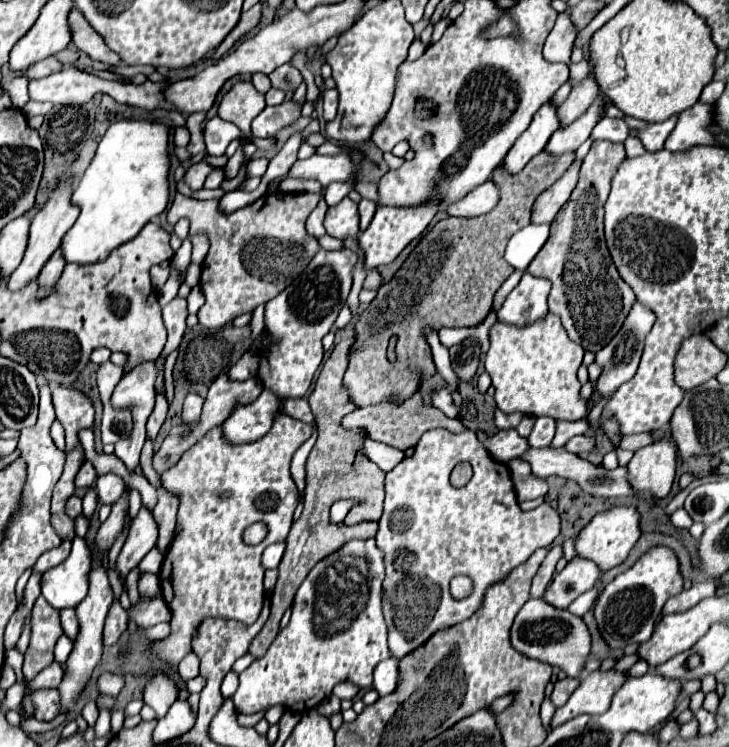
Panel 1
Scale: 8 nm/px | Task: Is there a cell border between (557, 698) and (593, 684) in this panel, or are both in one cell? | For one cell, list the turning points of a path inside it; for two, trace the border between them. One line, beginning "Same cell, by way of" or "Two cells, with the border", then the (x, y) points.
Two cells, with the border (557, 708), (563, 707), (568, 702), (568, 699), (572, 696), (572, 693), (574, 693), (574, 691), (576, 691), (576, 689), (580, 686), (582, 678)

